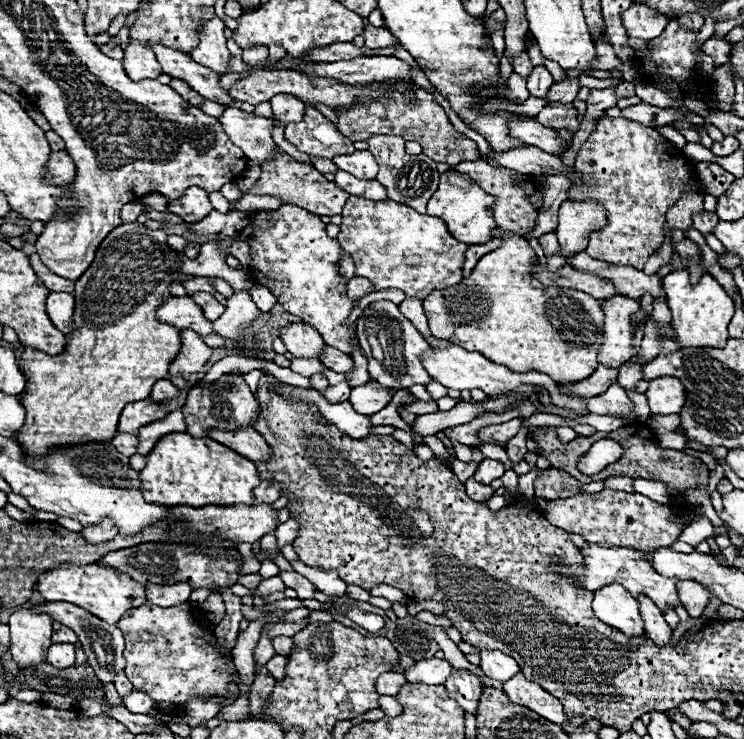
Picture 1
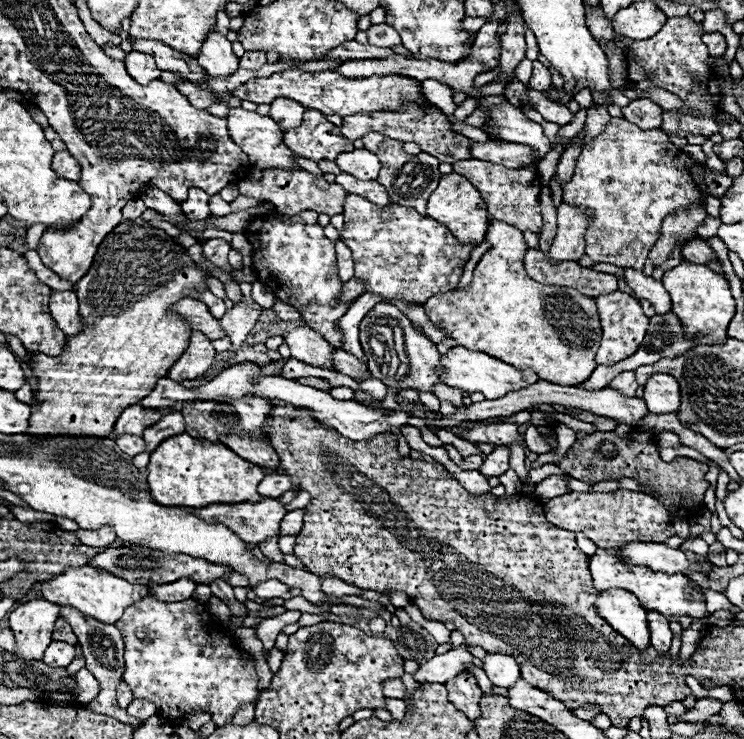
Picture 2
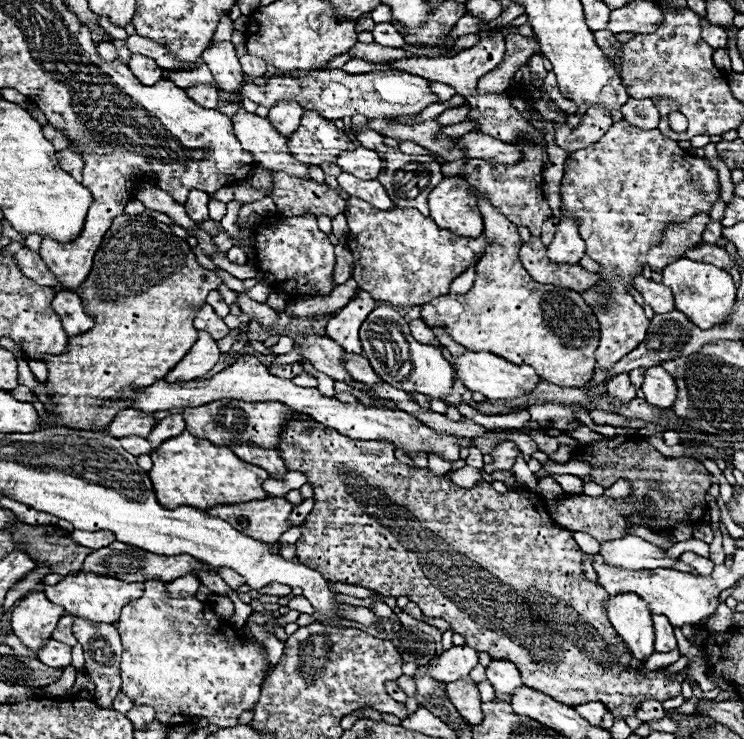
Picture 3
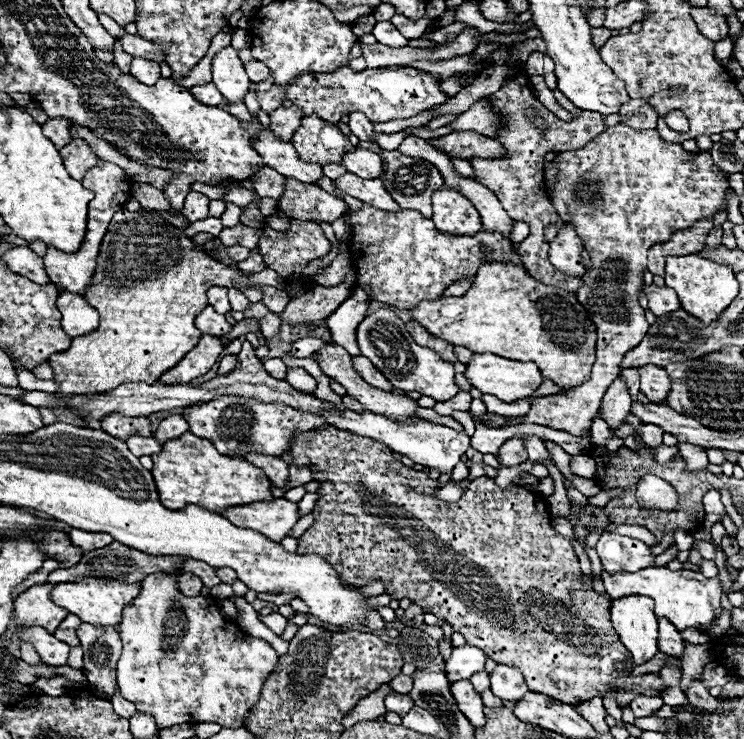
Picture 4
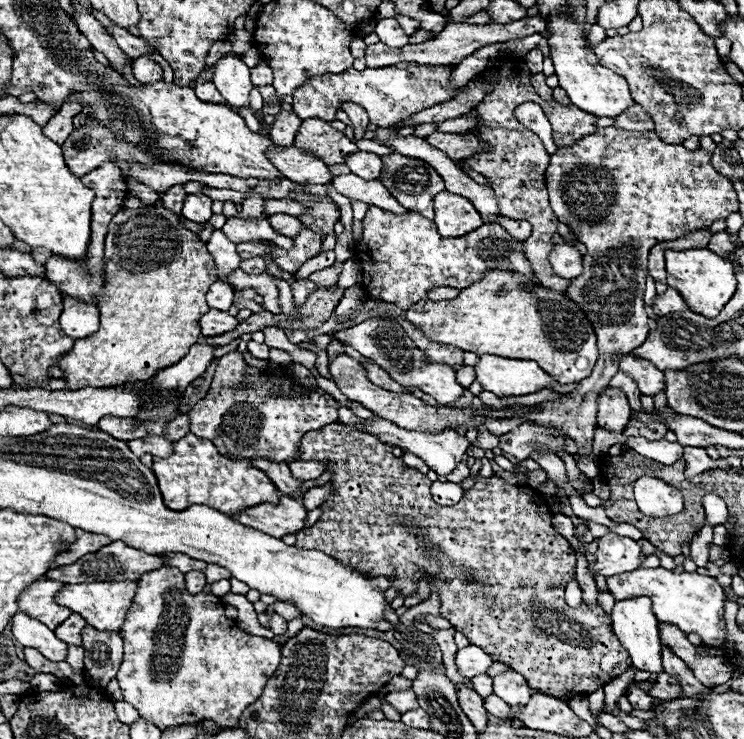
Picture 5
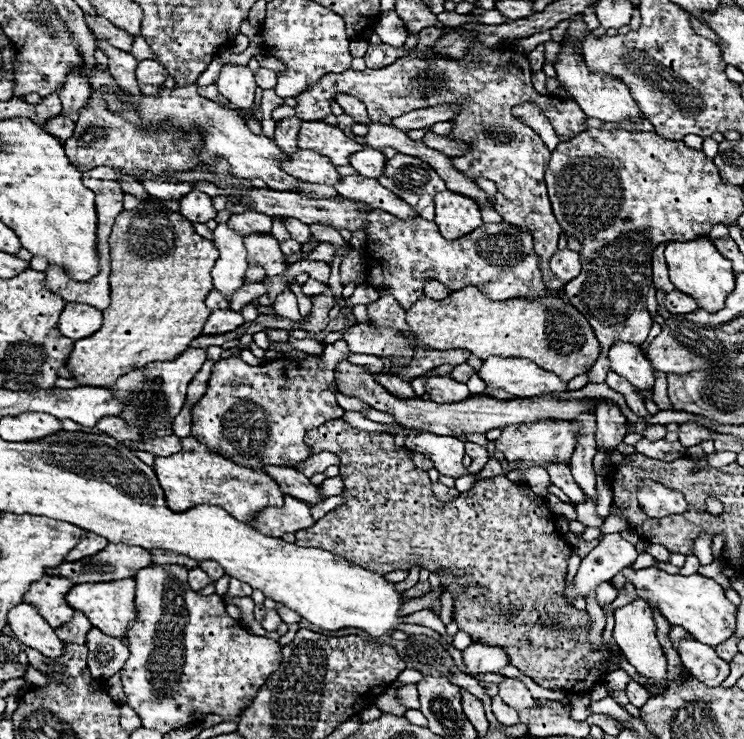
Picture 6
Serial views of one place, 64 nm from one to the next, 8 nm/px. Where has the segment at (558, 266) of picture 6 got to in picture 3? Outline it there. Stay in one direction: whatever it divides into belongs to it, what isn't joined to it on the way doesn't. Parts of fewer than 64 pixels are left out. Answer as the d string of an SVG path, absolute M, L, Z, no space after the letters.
M560 216L560 224L552 244L548 246L548 258L556 264L578 264L584 256L584 240L578 232L578 220L572 216Z

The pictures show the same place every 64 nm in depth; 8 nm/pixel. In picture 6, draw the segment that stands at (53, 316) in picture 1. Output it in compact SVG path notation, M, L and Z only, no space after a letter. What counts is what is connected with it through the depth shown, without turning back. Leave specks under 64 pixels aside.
M68 302L60 314L60 332L70 340L88 338L102 326L102 312L80 302Z

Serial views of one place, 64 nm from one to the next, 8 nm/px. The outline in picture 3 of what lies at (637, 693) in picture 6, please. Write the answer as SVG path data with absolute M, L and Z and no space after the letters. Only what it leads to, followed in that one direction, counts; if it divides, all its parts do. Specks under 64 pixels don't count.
M648 700L648 702L640 704L640 708L636 710L636 718L640 718L642 722L652 722L652 720L666 718L666 712L664 712L664 708L662 708L660 702Z

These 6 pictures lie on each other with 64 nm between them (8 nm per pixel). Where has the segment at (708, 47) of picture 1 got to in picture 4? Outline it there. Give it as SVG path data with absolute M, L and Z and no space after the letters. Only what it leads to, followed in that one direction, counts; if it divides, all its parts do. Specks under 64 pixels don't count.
M692 8L692 18L696 18L696 24L700 28L700 32L712 40L712 42L720 42L728 36L728 24L722 16L714 16L710 8Z

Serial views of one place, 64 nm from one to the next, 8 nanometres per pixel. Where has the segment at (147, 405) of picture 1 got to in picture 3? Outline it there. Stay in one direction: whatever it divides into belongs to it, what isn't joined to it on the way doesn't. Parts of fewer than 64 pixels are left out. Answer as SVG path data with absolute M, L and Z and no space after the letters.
M128 408L116 414L116 418L108 426L108 434L112 434L114 438L124 438L124 436L146 438L156 422L158 420L154 418L154 414L140 414L134 408Z

